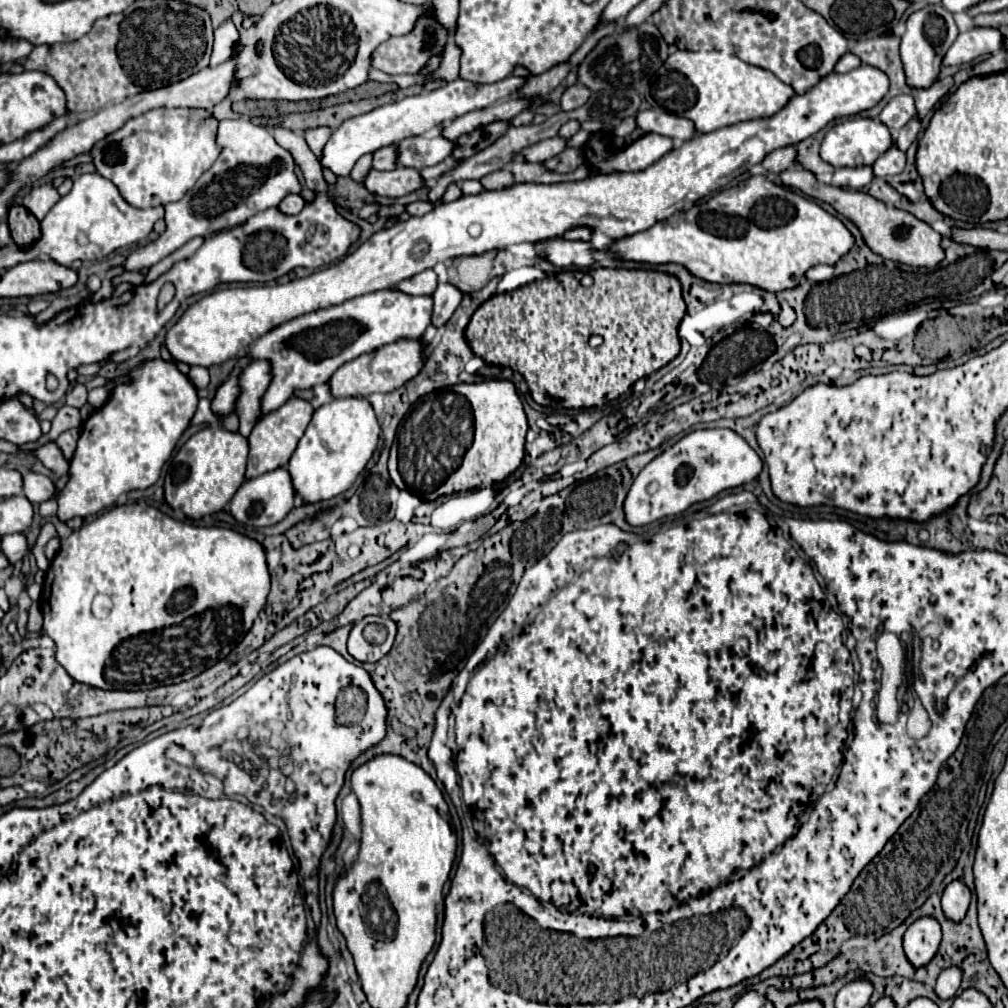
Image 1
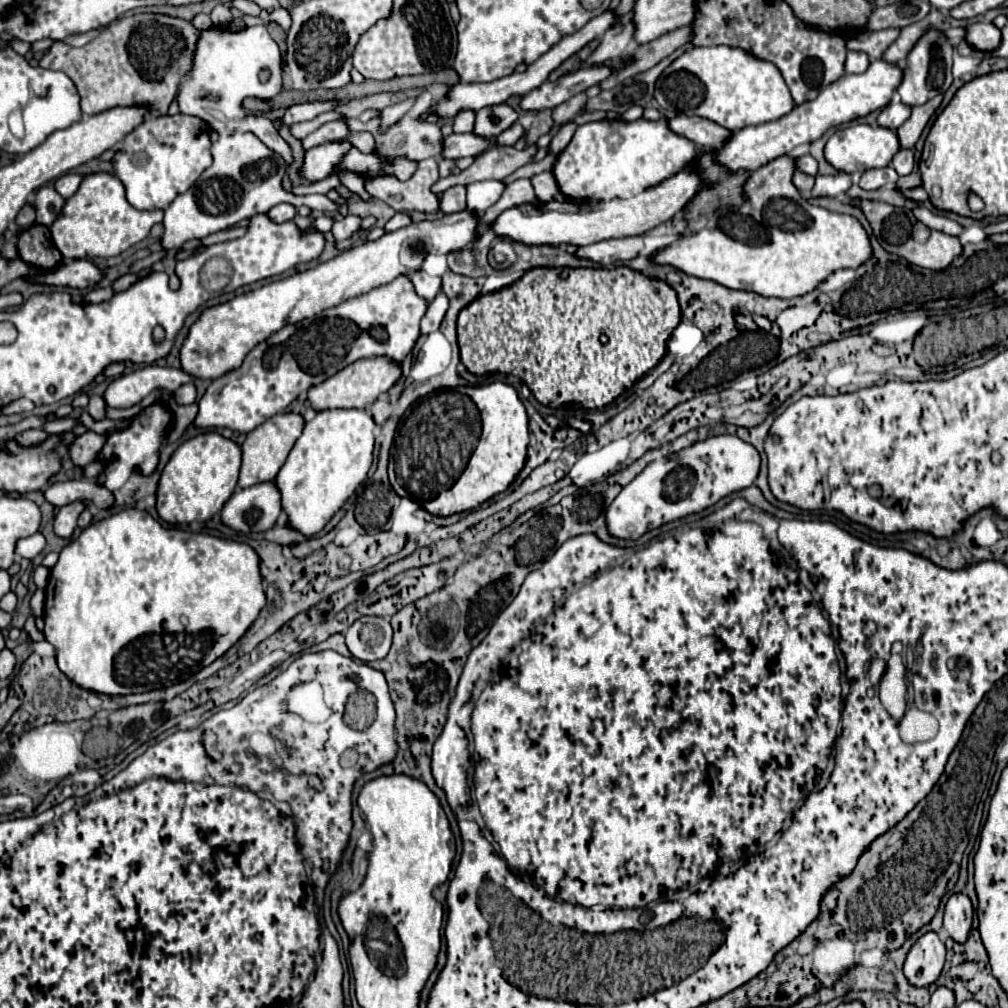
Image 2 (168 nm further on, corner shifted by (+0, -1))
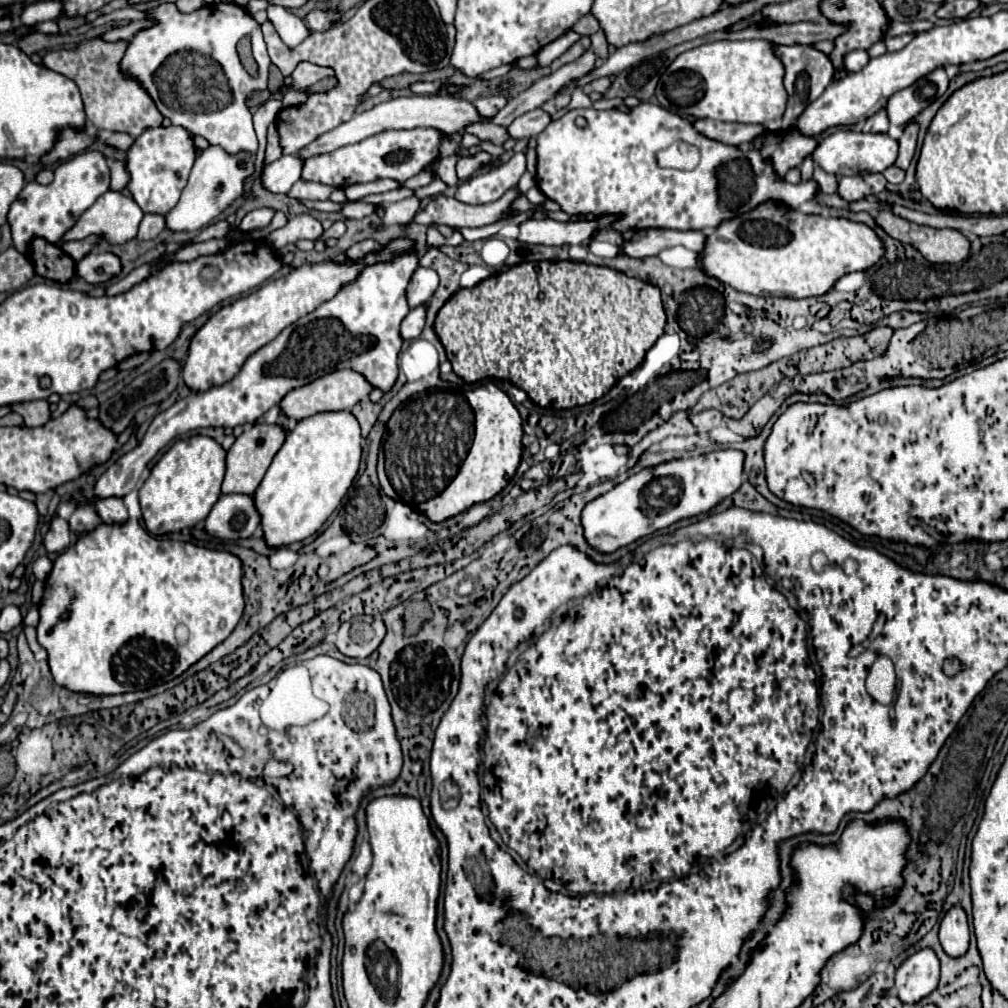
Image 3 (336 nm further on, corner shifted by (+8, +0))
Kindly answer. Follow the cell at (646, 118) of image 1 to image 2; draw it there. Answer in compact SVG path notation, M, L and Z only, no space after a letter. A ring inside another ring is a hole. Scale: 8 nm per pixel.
M679 114L671 118L669 124L671 124L673 132L693 140L697 146L703 146L703 148L719 148L733 136L731 130L727 130L707 118L701 118L701 116Z

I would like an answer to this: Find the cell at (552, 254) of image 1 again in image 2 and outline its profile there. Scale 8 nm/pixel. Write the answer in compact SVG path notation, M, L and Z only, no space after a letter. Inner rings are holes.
M619 238L619 240L603 240L577 250L579 258L589 258L599 266L611 266L619 260L633 260L643 250L643 238Z

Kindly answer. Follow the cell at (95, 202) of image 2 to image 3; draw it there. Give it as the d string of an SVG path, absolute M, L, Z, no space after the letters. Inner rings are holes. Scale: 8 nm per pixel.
M109 189L107 193L103 193L103 195L75 221L75 225L63 235L61 243L65 243L65 241L83 241L85 237L95 235L95 237L99 237L99 239L105 239L105 241L111 243L111 245L123 245L123 243L135 239L143 215L145 215L145 213L139 209L139 205L137 205L129 195L123 195L121 191L111 191L111 189Z

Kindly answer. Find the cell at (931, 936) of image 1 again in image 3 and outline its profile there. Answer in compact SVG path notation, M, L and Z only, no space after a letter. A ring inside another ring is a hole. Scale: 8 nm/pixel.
M919 949L897 969L895 987L903 1003L917 1003L939 983L939 961L933 949Z

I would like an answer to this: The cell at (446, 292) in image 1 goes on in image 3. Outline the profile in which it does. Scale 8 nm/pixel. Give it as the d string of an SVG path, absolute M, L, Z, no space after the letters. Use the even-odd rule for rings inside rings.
M419 305L417 309L411 309L409 315L401 323L401 337L403 339L417 339L425 327L425 315L427 307Z

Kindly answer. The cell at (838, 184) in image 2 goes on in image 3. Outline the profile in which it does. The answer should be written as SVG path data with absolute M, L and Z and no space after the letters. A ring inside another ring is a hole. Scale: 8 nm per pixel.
M641 103L633 109L611 109L611 111L595 111L595 109L573 109L567 111L561 119L551 121L545 131L537 137L537 185L545 193L545 197L557 201L561 209L569 215L579 213L593 213L593 215L607 215L607 213L623 213L623 219L617 221L613 227L617 231L627 229L715 229L721 221L733 219L745 211L751 211L759 203L767 199L783 201L789 207L797 209L803 203L813 201L819 195L817 183L799 183L791 185L787 181L779 181L773 173L771 163L761 155L759 149L751 147L749 151L739 151L737 147L711 141L697 133L687 119L665 111L653 103ZM577 117L587 119L587 127L577 127ZM671 135L677 141L693 145L701 153L701 161L693 171L679 171L679 169L665 169L657 165L657 151L671 145Z

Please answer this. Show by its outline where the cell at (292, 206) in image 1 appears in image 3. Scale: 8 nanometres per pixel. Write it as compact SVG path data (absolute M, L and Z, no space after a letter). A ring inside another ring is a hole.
M265 207L265 209L257 209L257 211L251 211L251 213L247 213L247 215L243 217L243 221L239 223L239 229L241 229L243 233L247 233L247 231L251 231L251 229L265 227L265 225L271 223L273 215L275 215L275 211L269 209L269 207Z

